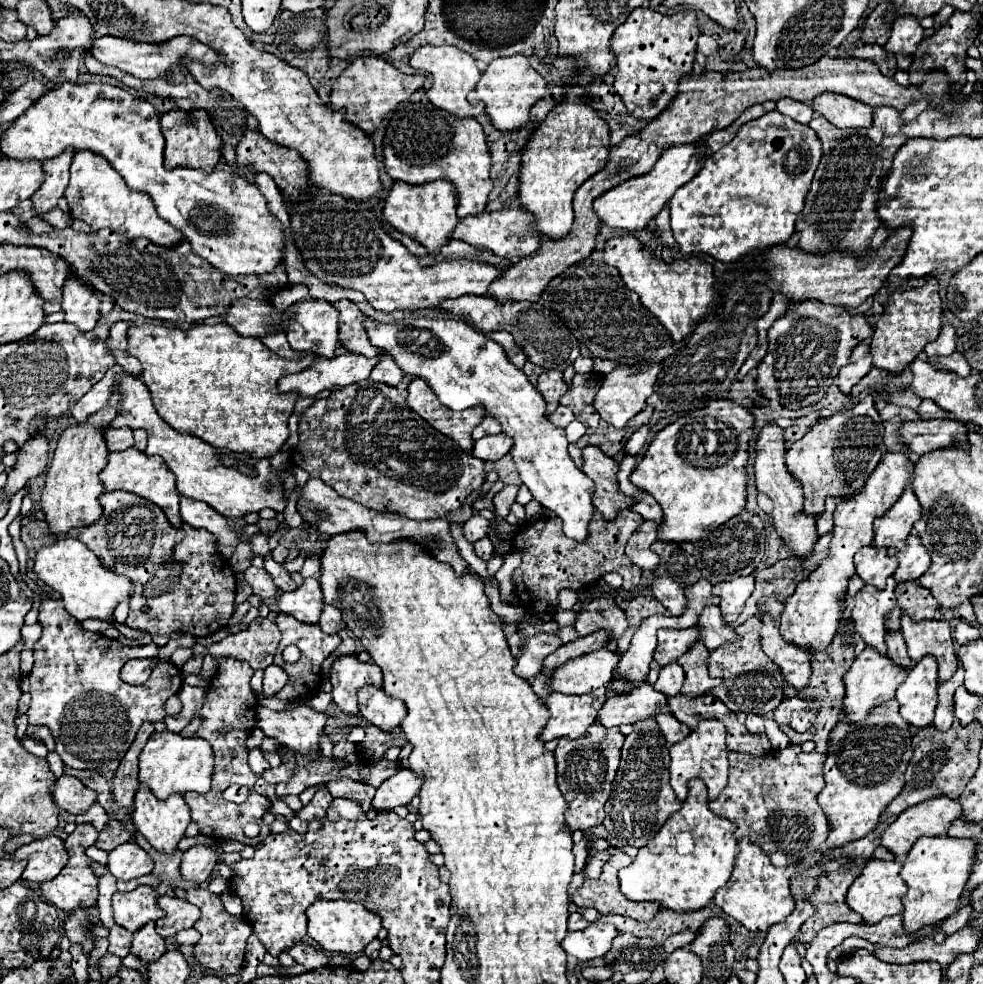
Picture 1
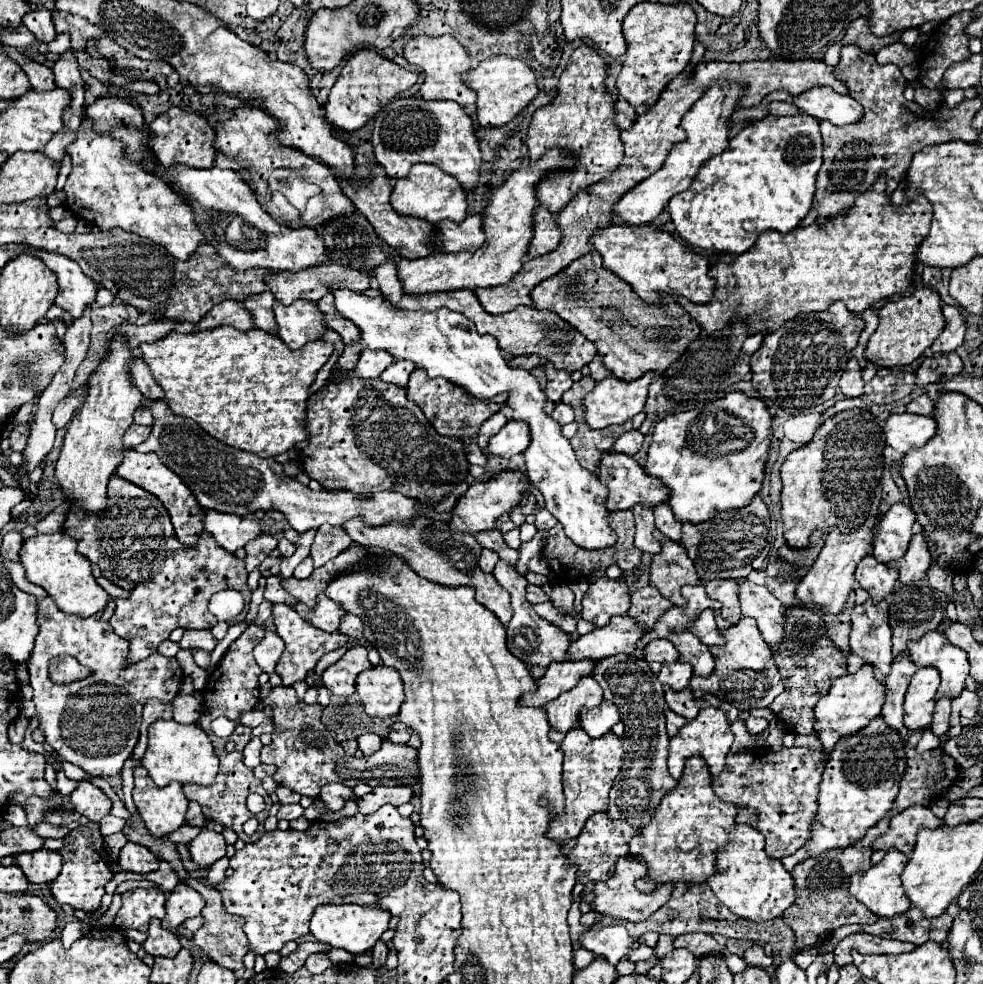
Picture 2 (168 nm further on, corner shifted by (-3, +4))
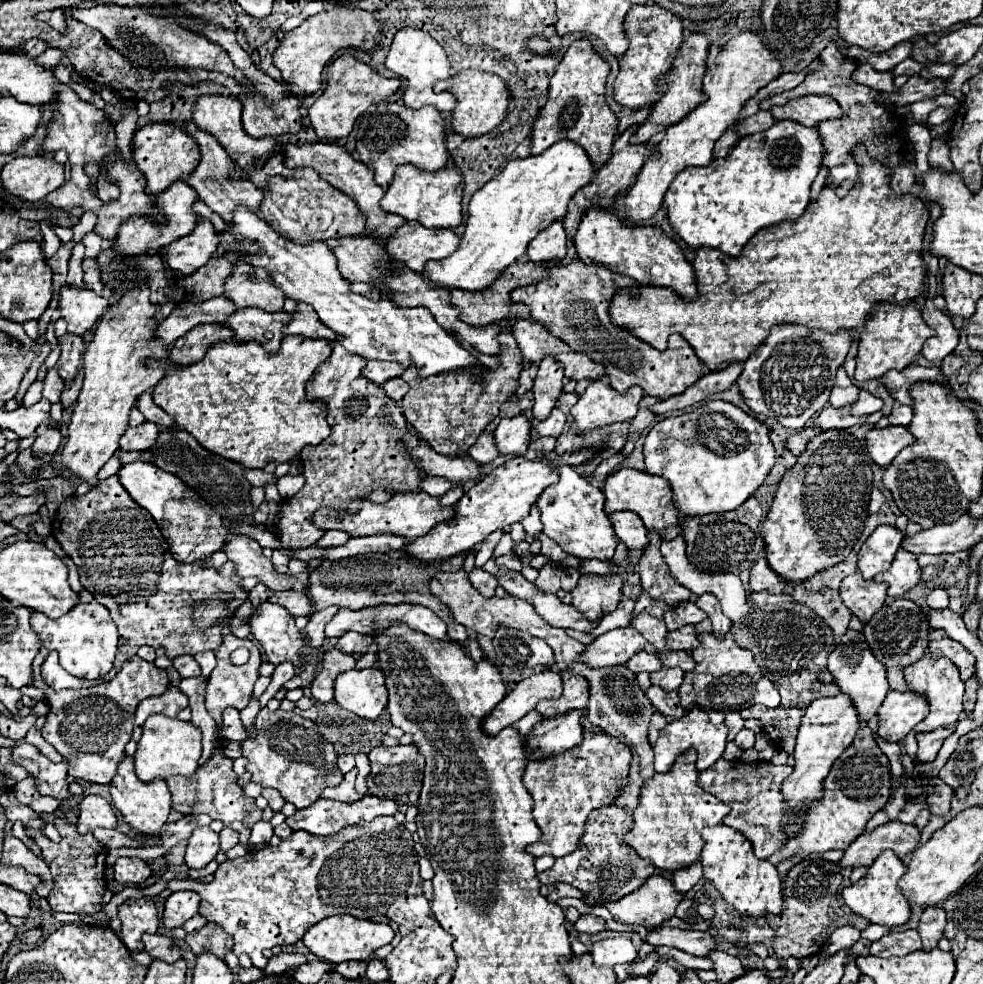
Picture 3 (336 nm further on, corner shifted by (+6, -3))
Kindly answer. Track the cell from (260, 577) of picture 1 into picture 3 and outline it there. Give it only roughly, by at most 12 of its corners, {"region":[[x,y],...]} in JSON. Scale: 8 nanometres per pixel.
{"region":[[274,592],[268,600],[294,618],[314,612],[306,592]]}

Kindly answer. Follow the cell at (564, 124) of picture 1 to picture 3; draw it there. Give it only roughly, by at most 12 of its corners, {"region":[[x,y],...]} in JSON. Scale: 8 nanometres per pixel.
{"region":[[588,40],[566,50],[532,126],[532,154],[560,140],[610,160],[610,66]]}

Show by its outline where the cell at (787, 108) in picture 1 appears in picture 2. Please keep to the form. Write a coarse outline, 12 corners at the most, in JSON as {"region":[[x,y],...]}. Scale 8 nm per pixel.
{"region":[[773,101],[769,115],[797,115],[799,109],[791,101]]}

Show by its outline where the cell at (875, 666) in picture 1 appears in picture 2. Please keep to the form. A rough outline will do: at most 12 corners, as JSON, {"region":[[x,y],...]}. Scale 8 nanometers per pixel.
{"region":[[873,667],[833,681],[815,705],[825,761],[881,713]]}

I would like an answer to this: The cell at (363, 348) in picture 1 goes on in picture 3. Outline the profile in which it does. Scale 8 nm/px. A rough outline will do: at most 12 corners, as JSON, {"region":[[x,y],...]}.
{"region":[[298,304],[286,334],[336,340],[328,326],[318,322],[314,308]]}

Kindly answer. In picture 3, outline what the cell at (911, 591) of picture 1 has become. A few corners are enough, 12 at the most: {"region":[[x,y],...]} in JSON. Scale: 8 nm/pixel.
{"region":[[910,598],[884,604],[864,626],[888,684],[924,656],[928,608]]}

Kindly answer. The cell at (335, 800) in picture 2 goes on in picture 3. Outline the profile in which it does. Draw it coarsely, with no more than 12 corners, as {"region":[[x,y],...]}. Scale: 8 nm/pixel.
{"region":[[350,770],[344,782],[324,788],[320,798],[354,802],[360,796],[354,790],[358,770]]}

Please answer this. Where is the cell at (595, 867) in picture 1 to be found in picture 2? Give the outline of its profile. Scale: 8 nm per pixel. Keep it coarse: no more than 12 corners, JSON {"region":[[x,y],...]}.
{"region":[[605,813],[587,819],[569,861],[577,881],[609,879],[636,828]]}

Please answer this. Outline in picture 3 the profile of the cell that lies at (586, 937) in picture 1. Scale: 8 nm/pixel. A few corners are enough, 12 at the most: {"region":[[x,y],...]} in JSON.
{"region":[[616,936],[590,948],[596,966],[632,962],[638,950]]}

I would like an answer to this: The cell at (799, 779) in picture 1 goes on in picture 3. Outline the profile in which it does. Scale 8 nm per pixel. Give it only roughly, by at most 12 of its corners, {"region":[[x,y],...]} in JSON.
{"region":[[720,758],[700,786],[722,820],[766,860],[796,812],[782,800],[792,766]]}

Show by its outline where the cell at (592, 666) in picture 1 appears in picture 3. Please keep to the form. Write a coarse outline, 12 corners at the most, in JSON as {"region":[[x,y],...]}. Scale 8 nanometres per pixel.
{"region":[[540,670],[518,682],[482,722],[494,736],[540,700],[560,698],[562,678]]}

